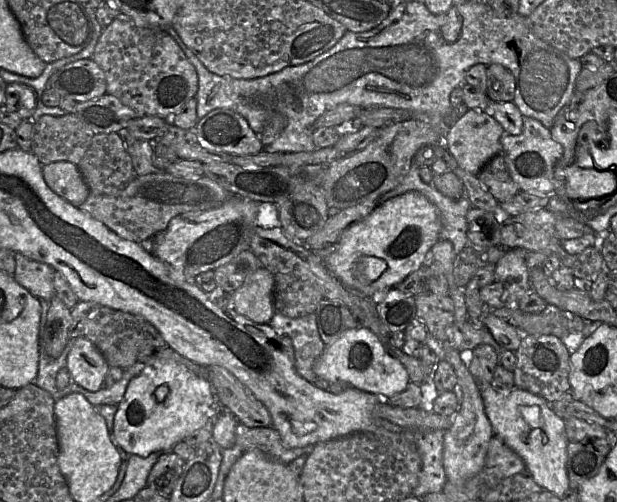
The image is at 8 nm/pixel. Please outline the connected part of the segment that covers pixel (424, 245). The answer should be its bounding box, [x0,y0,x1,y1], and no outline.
[323,191,440,299]

